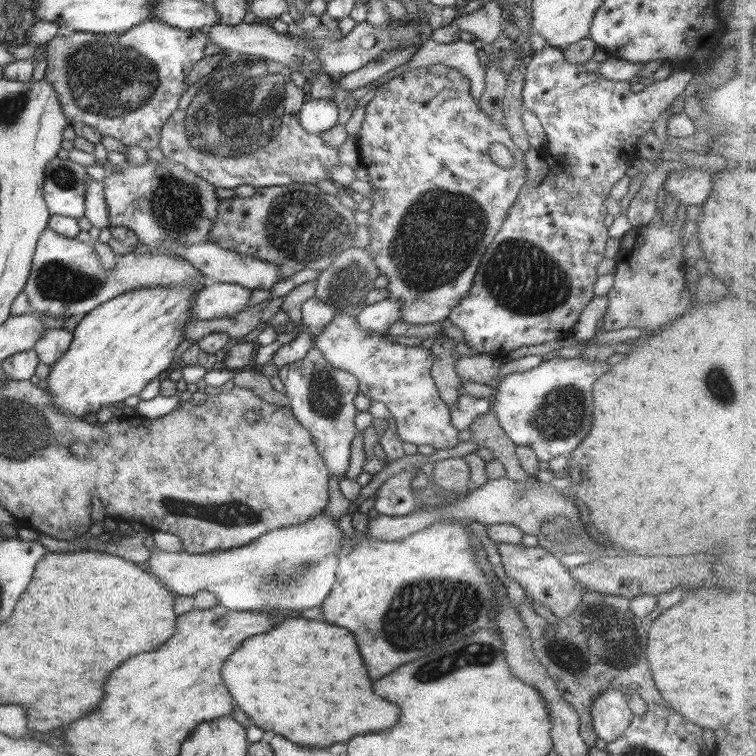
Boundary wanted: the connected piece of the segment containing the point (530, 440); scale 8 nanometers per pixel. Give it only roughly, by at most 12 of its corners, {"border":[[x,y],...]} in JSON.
{"border":[[546,357],[504,376],[491,410],[539,460],[587,436],[609,366]]}

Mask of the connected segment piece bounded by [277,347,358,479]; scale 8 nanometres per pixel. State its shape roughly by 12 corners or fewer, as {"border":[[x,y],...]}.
{"border":[[314,347],[282,366],[287,406],[342,479],[358,380]]}

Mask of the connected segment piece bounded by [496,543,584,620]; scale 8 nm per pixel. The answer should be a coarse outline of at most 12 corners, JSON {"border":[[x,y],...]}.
{"border":[[497,543],[505,574],[558,620],[584,587],[539,546]]}

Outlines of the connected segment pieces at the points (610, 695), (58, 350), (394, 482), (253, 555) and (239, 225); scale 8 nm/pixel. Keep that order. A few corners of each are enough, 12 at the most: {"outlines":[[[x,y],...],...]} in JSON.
{"outlines":[[[621,692],[591,701],[596,738],[611,742],[633,718]],[[65,328],[45,329],[32,351],[51,366],[71,344]],[[419,468],[389,477],[374,493],[379,514],[414,511],[410,479]],[[318,514],[210,554],[153,548],[175,595],[229,611],[320,608],[342,532]],[[316,185],[219,201],[206,240],[274,264],[325,270],[353,213]]]}

